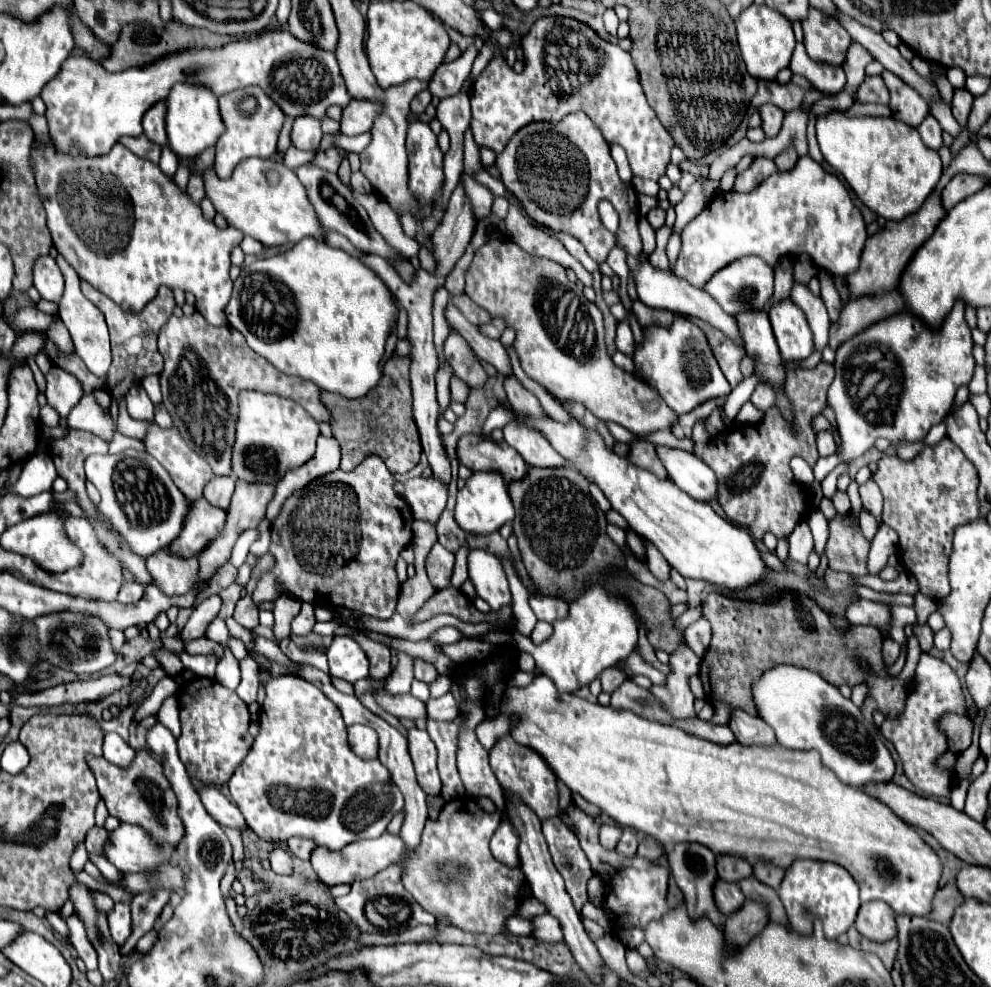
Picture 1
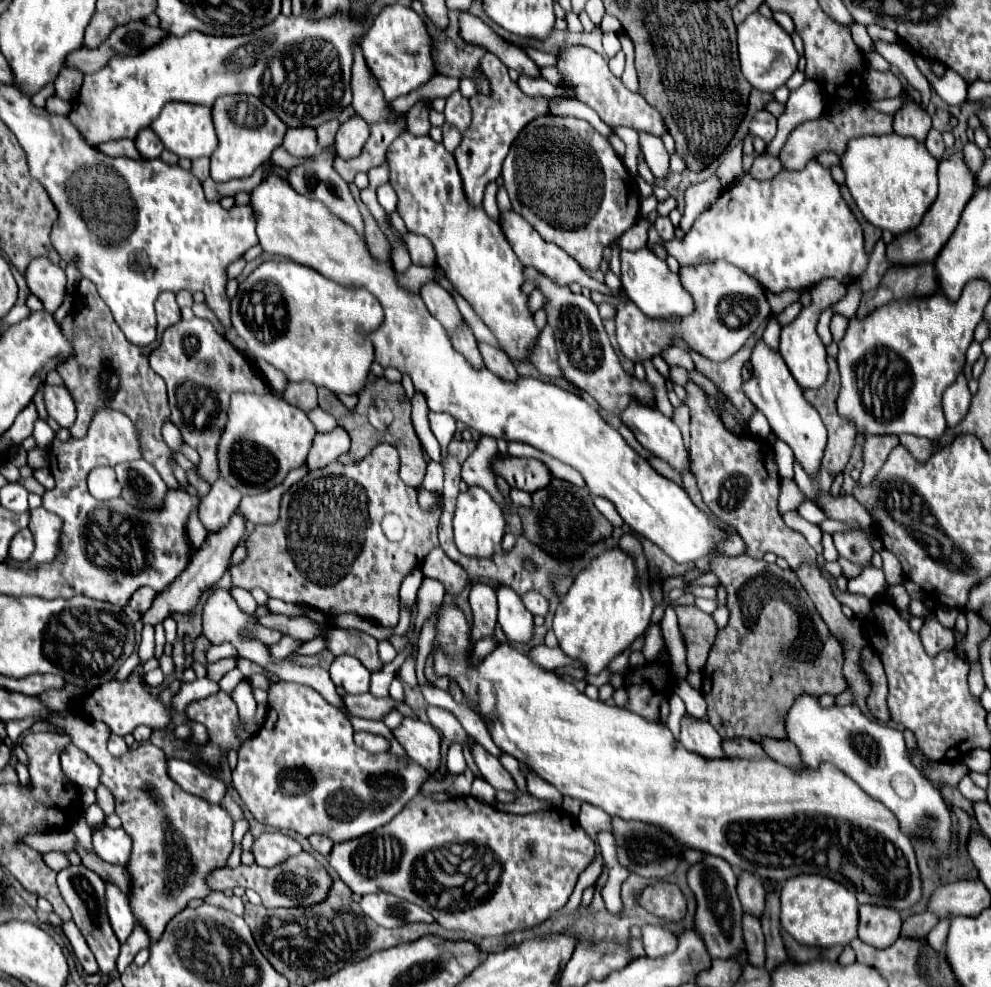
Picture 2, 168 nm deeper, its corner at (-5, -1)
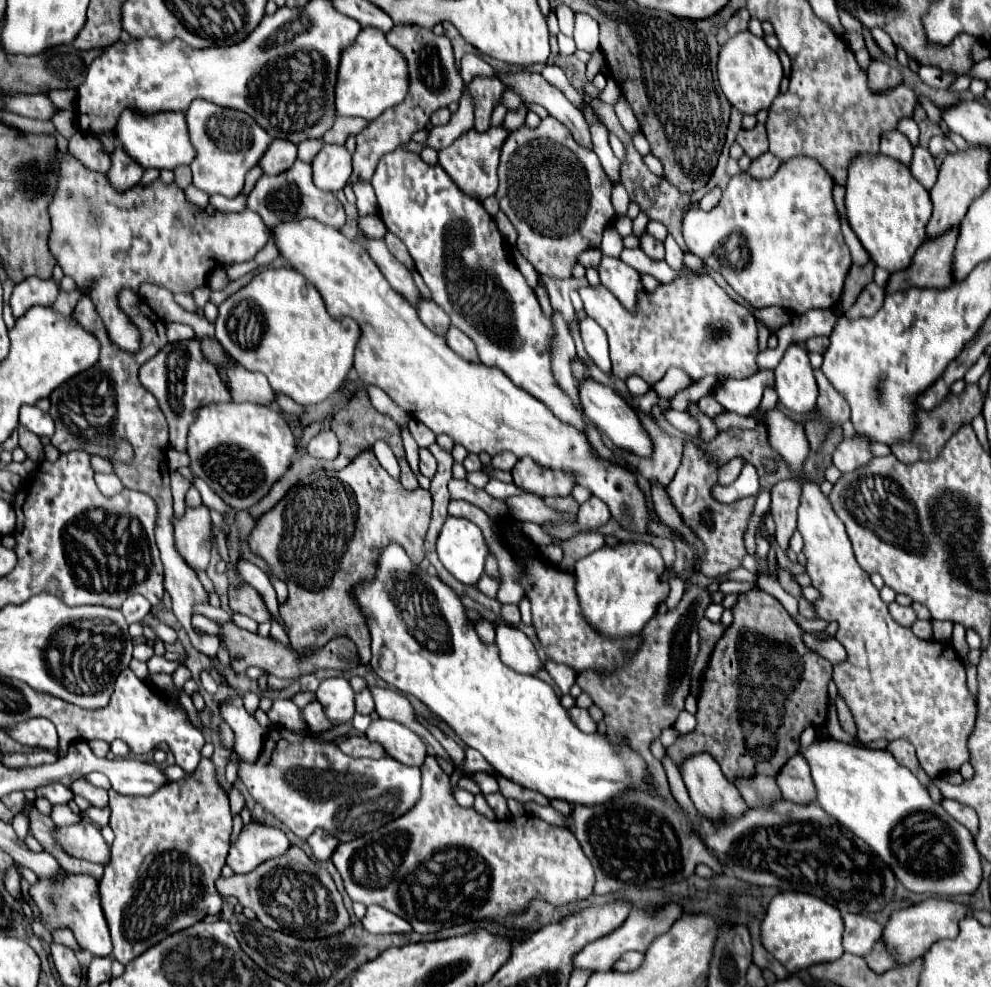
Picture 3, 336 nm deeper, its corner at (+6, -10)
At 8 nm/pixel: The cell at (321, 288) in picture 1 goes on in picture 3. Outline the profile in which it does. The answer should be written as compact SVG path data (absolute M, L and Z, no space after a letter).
M265 269L257 273L247 287L239 289L219 305L215 333L219 333L219 343L245 369L261 371L275 391L289 395L299 405L317 405L335 395L347 379L347 373L353 369L353 351L361 337L361 327L351 317L333 319L327 313L319 291L307 285L297 271Z

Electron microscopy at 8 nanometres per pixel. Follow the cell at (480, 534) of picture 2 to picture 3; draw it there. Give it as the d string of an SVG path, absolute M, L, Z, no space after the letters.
M449 515L437 539L437 555L455 579L473 585L485 571L489 547L475 523Z

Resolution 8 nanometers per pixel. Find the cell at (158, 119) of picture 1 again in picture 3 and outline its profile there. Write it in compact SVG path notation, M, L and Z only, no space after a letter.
M121 145L115 147L115 151L111 155L111 161L113 161L113 165L107 171L107 175L109 175L109 181L119 191L125 191L125 187L133 187L133 185L137 185L141 181L143 167L137 165Z

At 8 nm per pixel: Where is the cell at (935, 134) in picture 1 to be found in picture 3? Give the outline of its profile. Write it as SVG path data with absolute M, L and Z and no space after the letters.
M919 145L913 149L913 159L911 159L909 169L911 169L913 177L919 183L923 183L923 187L927 187L927 189L933 187L933 183L937 179L937 167L935 167L933 157L931 157L931 153L927 149L923 149Z

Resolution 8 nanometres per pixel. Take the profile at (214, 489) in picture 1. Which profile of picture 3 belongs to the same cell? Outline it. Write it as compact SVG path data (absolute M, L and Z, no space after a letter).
M199 505L187 509L181 519L173 519L175 547L193 569L207 569L209 553L213 545L213 521L211 509Z

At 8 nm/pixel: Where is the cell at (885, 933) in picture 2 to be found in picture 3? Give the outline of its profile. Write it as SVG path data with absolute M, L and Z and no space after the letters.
M845 913L843 921L845 921L845 933L843 933L845 951L861 957L869 955L869 951L873 951L875 943L881 939L883 927L869 917L853 913Z

